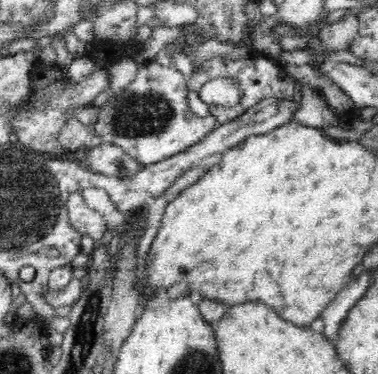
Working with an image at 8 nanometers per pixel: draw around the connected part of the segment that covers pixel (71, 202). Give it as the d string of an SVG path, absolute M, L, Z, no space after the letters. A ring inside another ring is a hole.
M80 192L71 193L67 203L68 217L73 227L81 234L95 241L103 239L107 233L107 222L94 209L87 207Z

